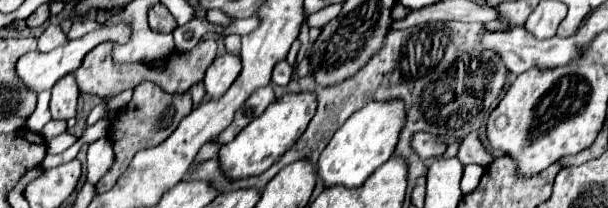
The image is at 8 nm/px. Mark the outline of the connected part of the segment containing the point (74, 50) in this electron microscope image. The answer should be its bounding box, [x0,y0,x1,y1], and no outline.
[17,22,131,92]

